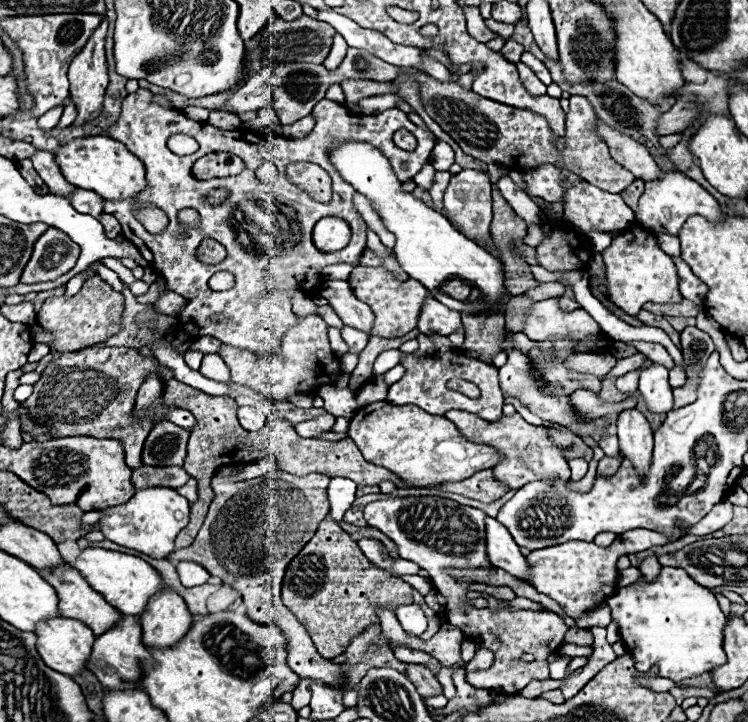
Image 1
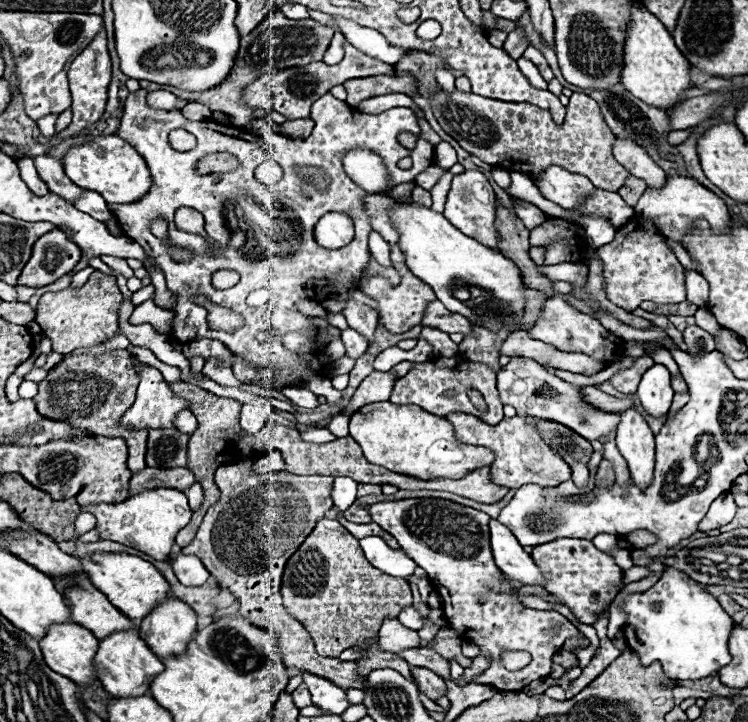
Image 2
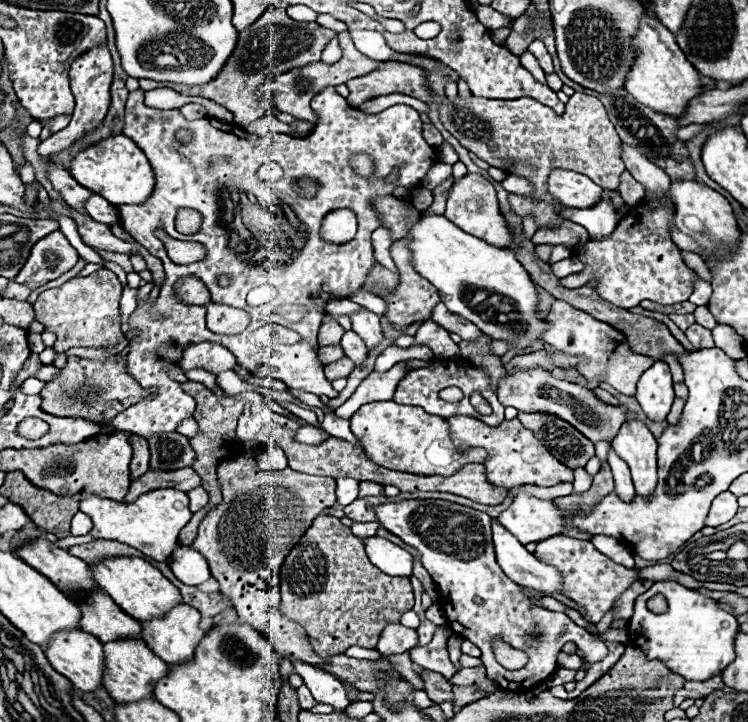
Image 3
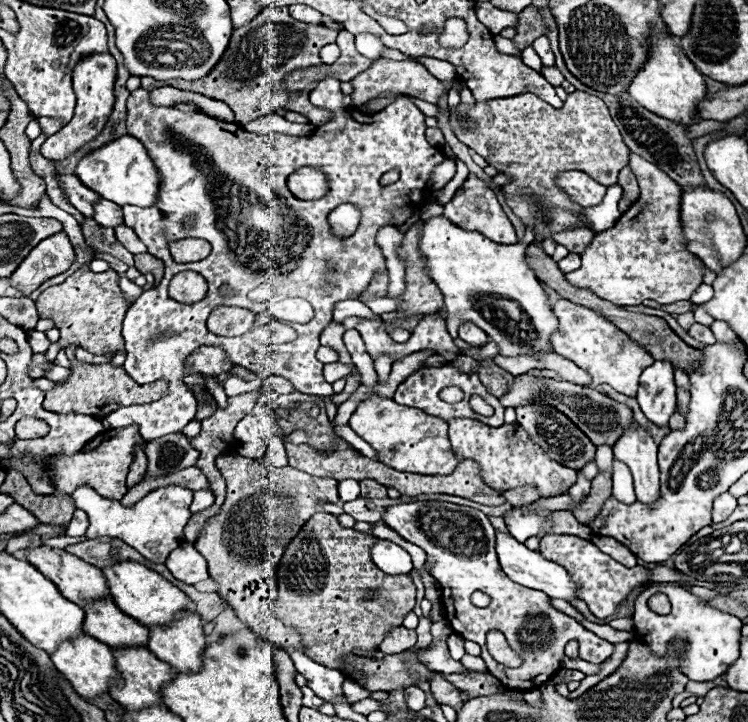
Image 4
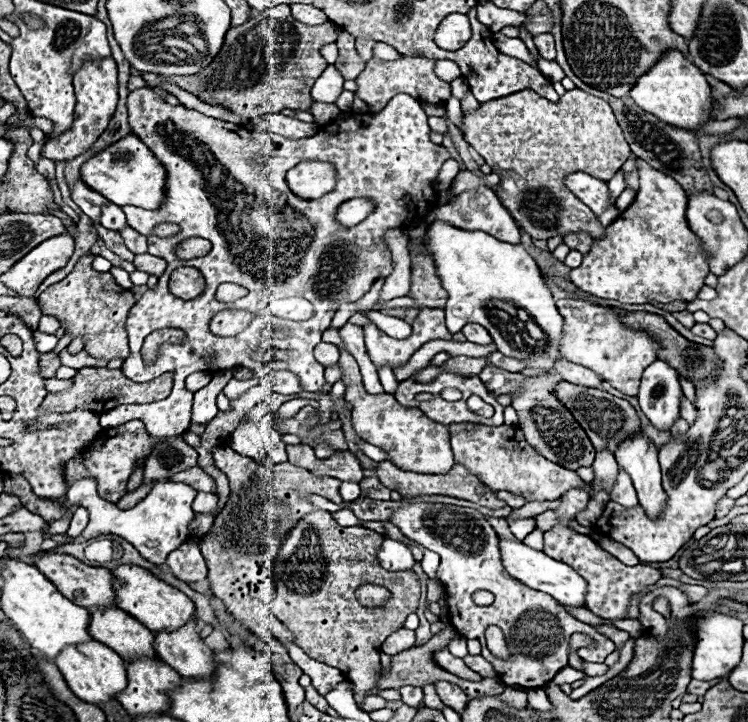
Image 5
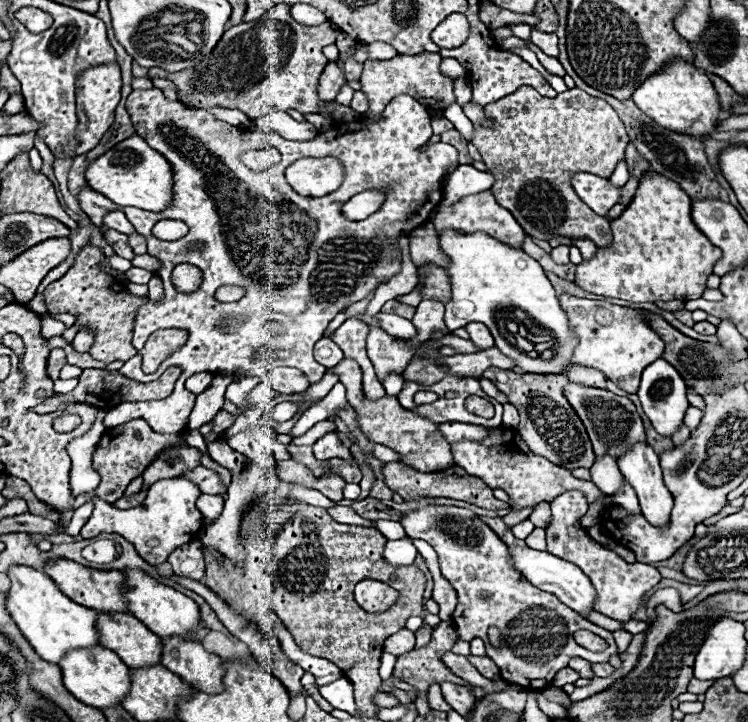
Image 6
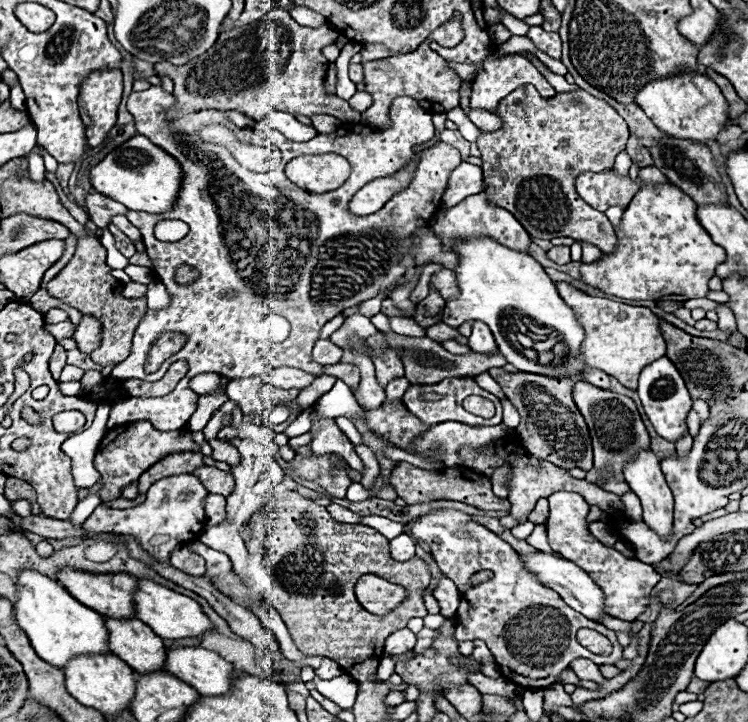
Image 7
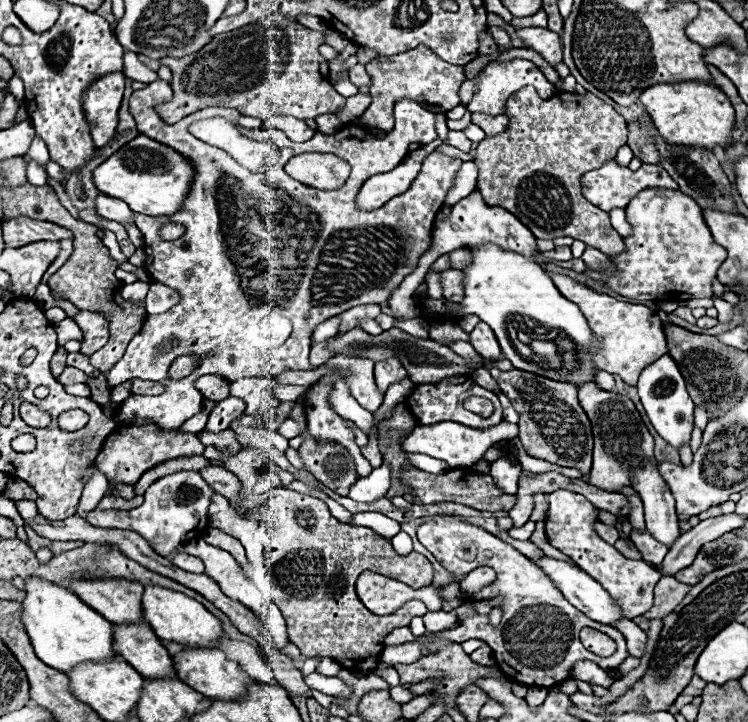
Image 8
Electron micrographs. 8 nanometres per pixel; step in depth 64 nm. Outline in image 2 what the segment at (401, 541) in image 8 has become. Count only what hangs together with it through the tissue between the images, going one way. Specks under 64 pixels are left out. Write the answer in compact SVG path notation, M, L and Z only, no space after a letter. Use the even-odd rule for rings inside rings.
M366 536L360 540L360 546L370 564L390 576L406 578L414 572L414 560L408 558L402 550L390 548L380 536Z

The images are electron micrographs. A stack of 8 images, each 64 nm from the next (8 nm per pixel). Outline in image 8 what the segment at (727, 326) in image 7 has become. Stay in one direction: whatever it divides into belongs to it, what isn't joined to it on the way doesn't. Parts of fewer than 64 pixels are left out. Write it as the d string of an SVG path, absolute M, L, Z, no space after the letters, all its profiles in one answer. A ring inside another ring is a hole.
M714 298L714 306L718 310L718 320L720 322L728 322L732 318L732 304L724 302L722 298Z

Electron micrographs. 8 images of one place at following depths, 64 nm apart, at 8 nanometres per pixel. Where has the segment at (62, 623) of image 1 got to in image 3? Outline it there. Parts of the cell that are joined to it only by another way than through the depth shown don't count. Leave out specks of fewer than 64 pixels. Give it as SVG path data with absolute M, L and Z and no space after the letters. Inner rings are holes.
M76 628L72 632L58 632L52 638L52 644L48 648L44 648L44 652L46 652L52 668L56 672L60 672L62 676L66 676L76 690L94 692L96 688L102 686L102 678L104 678L104 670L106 670L104 648L102 648L102 642L98 638L94 638L92 634L82 632L80 628Z

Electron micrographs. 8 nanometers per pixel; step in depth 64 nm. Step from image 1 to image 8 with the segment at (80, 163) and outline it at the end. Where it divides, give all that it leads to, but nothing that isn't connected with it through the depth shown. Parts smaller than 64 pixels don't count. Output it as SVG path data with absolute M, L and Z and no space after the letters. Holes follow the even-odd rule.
M140 134L94 170L94 184L102 194L124 200L138 214L170 216L182 208L194 176L196 170L188 158L180 156L174 148L166 148L166 144Z

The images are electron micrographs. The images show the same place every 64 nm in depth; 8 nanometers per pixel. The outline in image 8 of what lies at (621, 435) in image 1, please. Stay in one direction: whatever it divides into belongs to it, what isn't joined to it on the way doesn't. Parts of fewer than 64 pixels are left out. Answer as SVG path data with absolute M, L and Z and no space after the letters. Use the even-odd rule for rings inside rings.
M642 462L642 468L632 472L632 488L640 494L644 502L648 532L658 542L672 546L680 536L680 526L674 508L674 498L666 482L660 478L658 466L652 462Z

